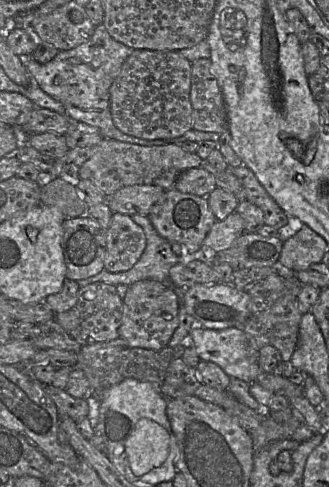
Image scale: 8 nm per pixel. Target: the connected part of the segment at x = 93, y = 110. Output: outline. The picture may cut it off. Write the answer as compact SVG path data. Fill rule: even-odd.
M101 24L95 27L93 36L88 42L70 50L59 51L51 61L45 64L38 63L31 55L21 55L19 58L29 72L30 78L37 83L41 90L59 101L70 118L96 127L104 139L113 139L141 146L161 146L168 143L180 145L187 140L197 143L203 141L217 142L220 134L195 129L187 131L174 140L145 140L124 134L115 126L110 112L110 87L118 76L123 63L133 54L134 50L113 39L106 27Z

